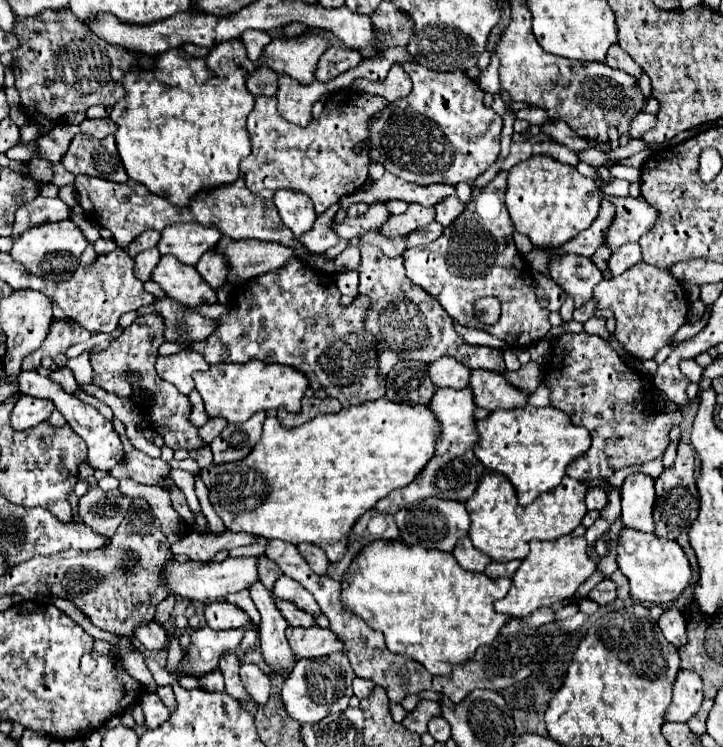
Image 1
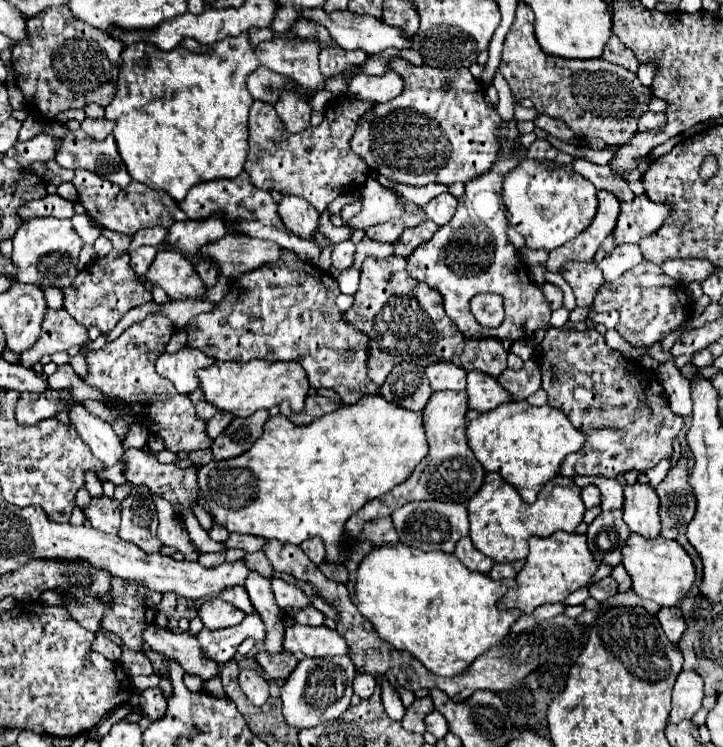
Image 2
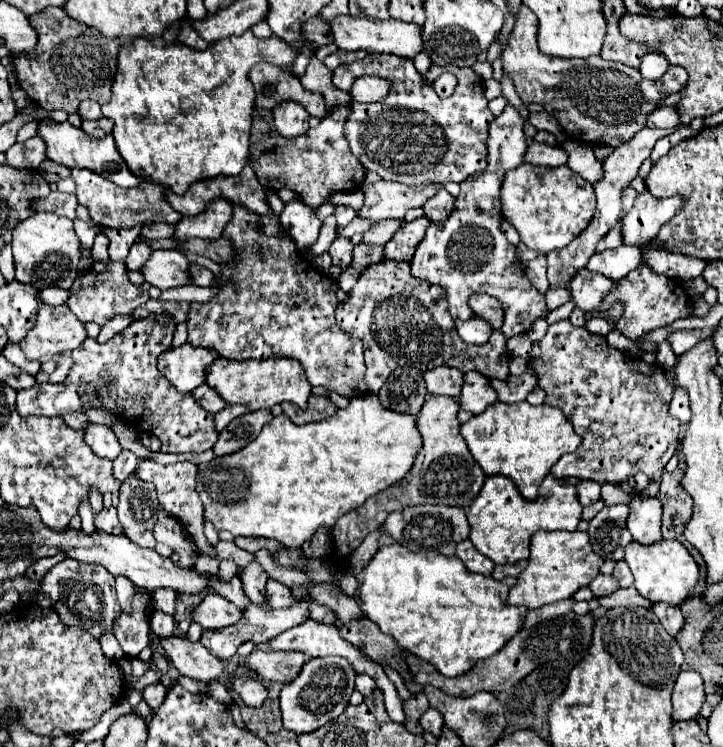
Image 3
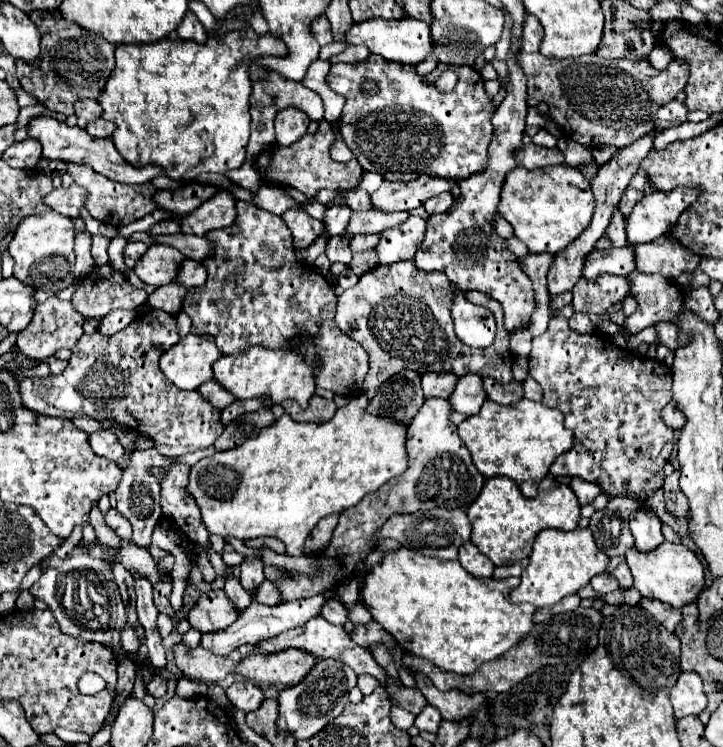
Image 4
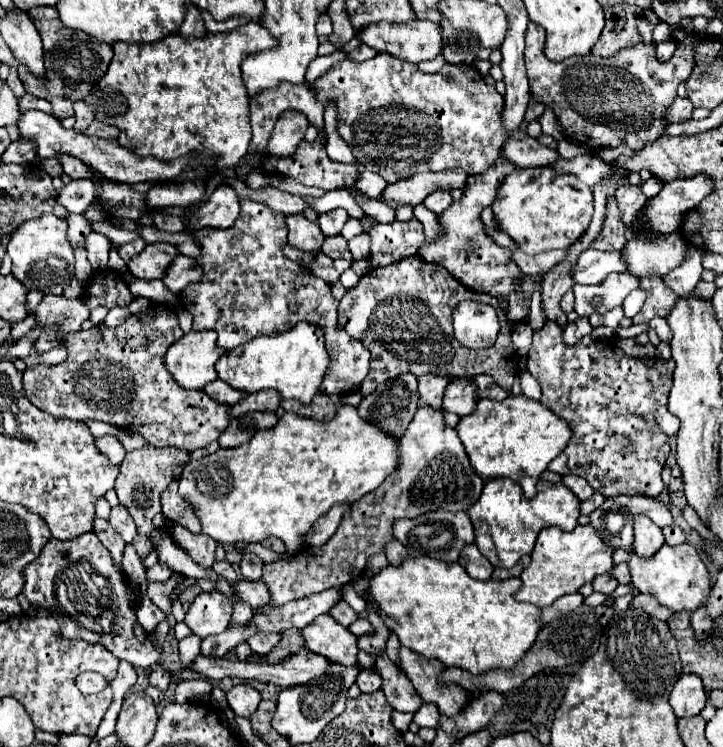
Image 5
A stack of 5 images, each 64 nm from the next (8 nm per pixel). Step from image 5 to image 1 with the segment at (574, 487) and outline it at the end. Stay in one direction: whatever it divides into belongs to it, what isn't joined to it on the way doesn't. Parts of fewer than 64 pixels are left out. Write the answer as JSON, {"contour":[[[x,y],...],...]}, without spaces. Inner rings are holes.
{"contour":[[[590,488],[590,492],[586,494],[586,506],[588,510],[602,510],[608,506],[608,496],[602,488]]]}

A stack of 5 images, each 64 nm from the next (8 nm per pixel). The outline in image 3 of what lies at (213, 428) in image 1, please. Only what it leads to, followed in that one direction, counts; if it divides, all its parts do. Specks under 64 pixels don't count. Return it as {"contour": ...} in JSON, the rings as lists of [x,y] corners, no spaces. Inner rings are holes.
{"contour":[[[224,408],[222,412],[218,412],[214,416],[214,430],[222,432],[236,416],[242,416],[246,412],[246,408]]]}

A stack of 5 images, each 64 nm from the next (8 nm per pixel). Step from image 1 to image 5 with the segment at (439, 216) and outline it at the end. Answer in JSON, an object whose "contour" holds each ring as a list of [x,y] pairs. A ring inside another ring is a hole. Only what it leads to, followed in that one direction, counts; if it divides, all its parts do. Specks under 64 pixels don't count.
{"contour":[[[438,190],[438,192],[432,192],[432,194],[424,200],[424,204],[426,204],[426,208],[428,208],[430,212],[442,214],[442,212],[452,204],[452,196],[450,196],[450,192],[446,192],[446,190]]]}

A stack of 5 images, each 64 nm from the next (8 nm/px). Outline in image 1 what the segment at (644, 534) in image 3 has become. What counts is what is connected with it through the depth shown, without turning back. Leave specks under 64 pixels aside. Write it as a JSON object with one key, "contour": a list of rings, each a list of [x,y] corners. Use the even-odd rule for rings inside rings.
{"contour":[[[634,474],[624,480],[620,490],[622,498],[622,522],[628,528],[654,532],[652,506],[654,506],[654,478],[646,474]]]}

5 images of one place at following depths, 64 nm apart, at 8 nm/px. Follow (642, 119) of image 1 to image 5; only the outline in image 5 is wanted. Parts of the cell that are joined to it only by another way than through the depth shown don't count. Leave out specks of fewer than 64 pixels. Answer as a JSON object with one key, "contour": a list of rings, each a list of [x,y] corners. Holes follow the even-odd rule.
{"contour":[[[676,98],[676,100],[672,102],[672,106],[664,112],[664,116],[662,116],[662,118],[666,120],[666,124],[684,122],[684,120],[690,120],[692,110],[694,110],[694,106],[690,104],[690,100],[688,100],[688,98]]]}

